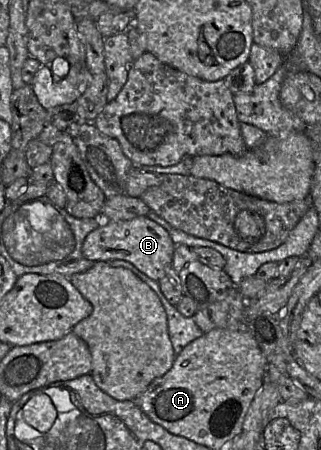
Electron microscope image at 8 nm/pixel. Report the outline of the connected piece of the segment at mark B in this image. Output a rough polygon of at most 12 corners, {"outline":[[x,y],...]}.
{"outline":[[147,216],[103,221],[85,237],[93,262],[126,260],[158,281],[173,240]]}

